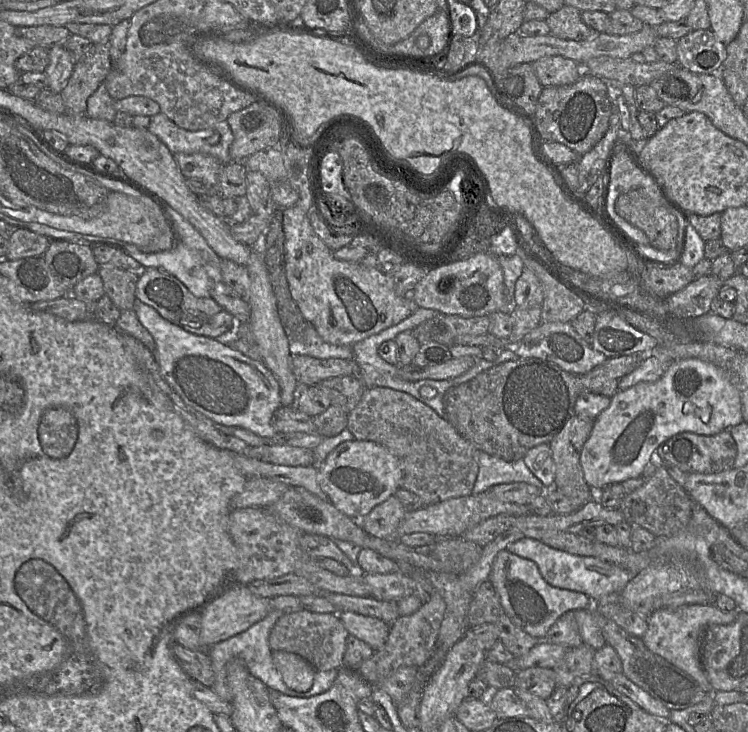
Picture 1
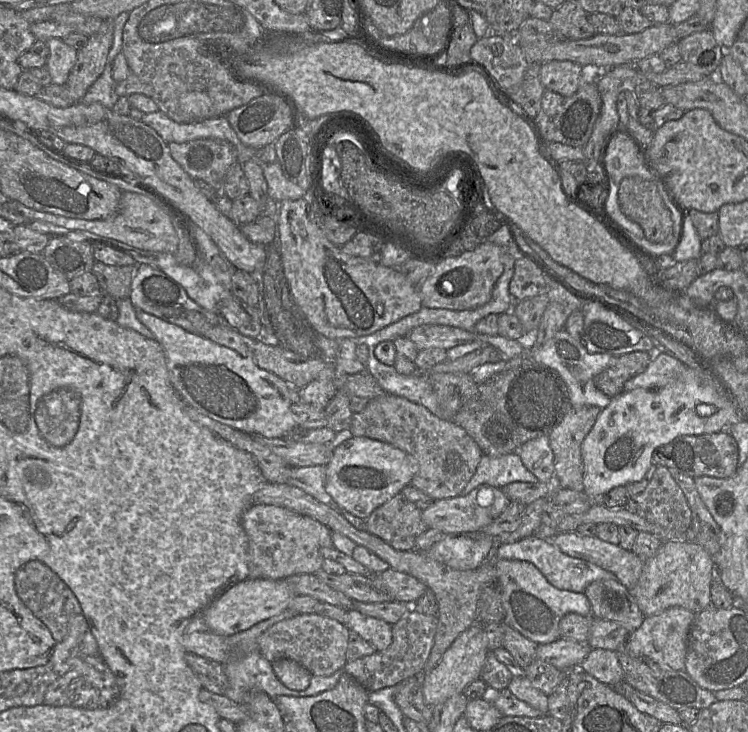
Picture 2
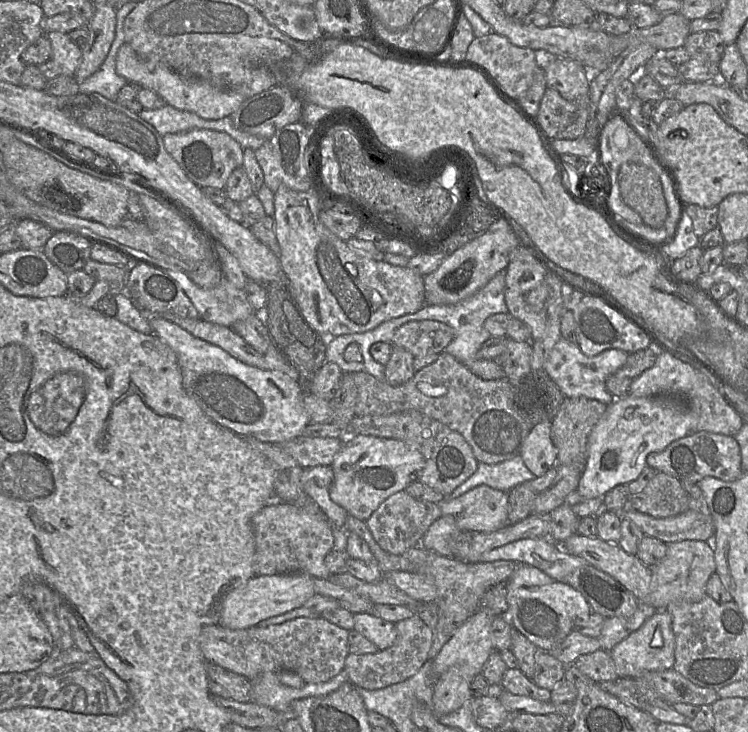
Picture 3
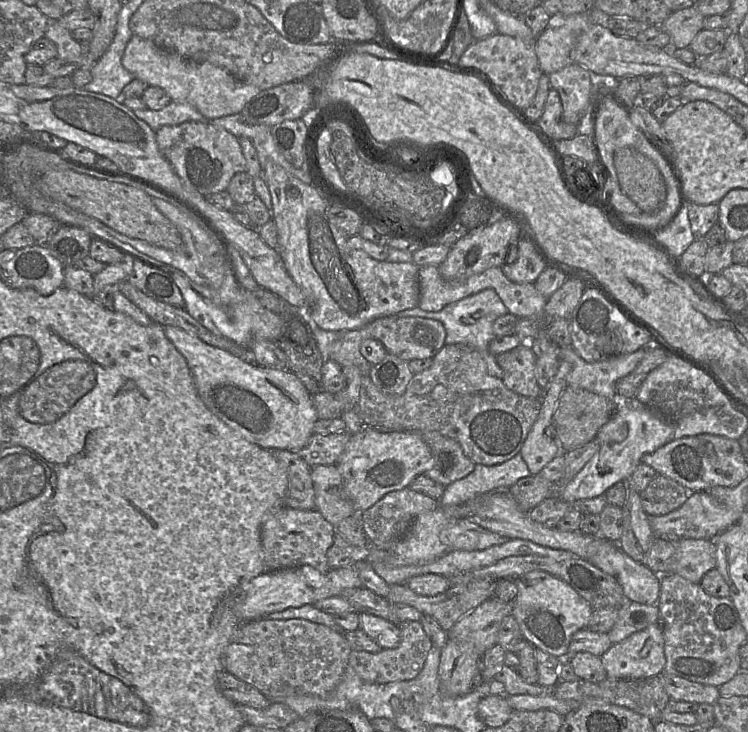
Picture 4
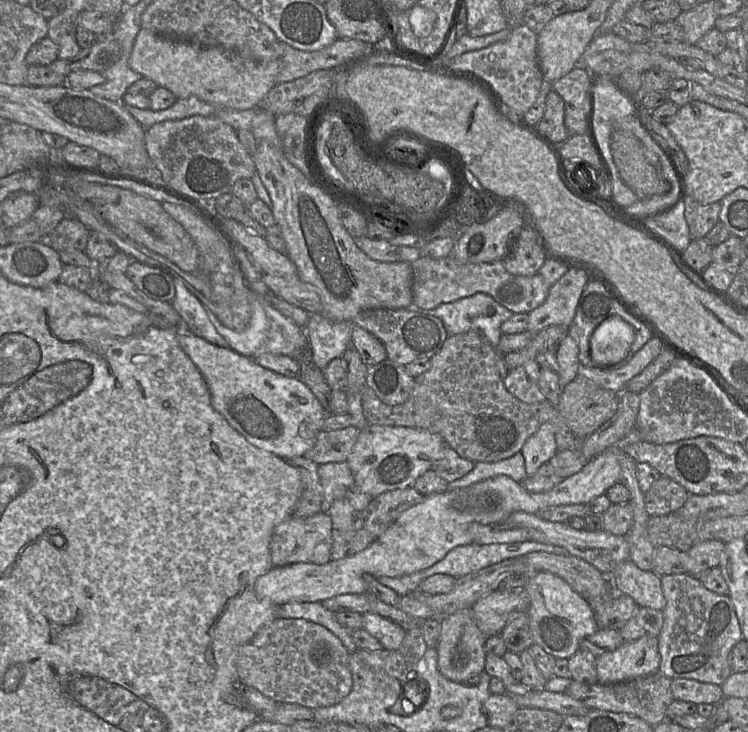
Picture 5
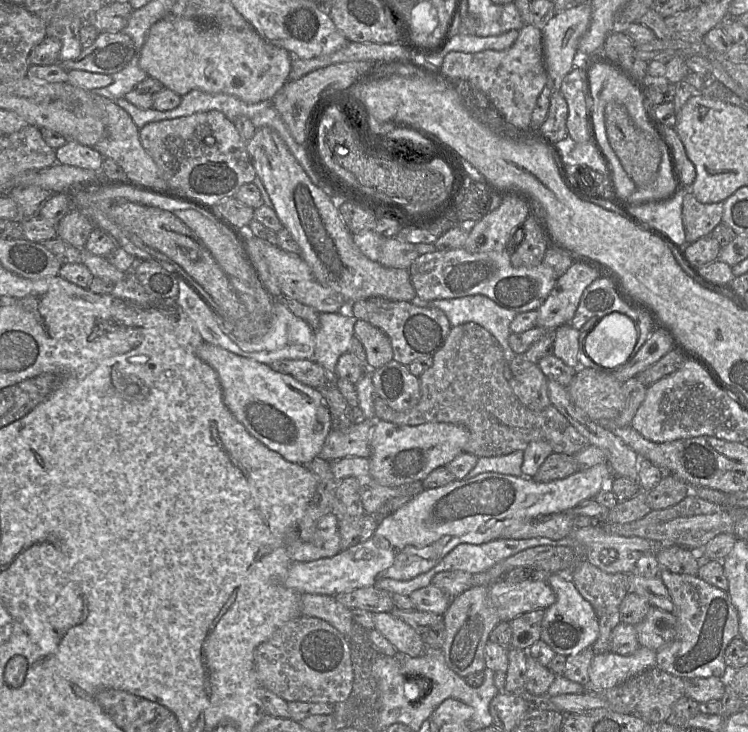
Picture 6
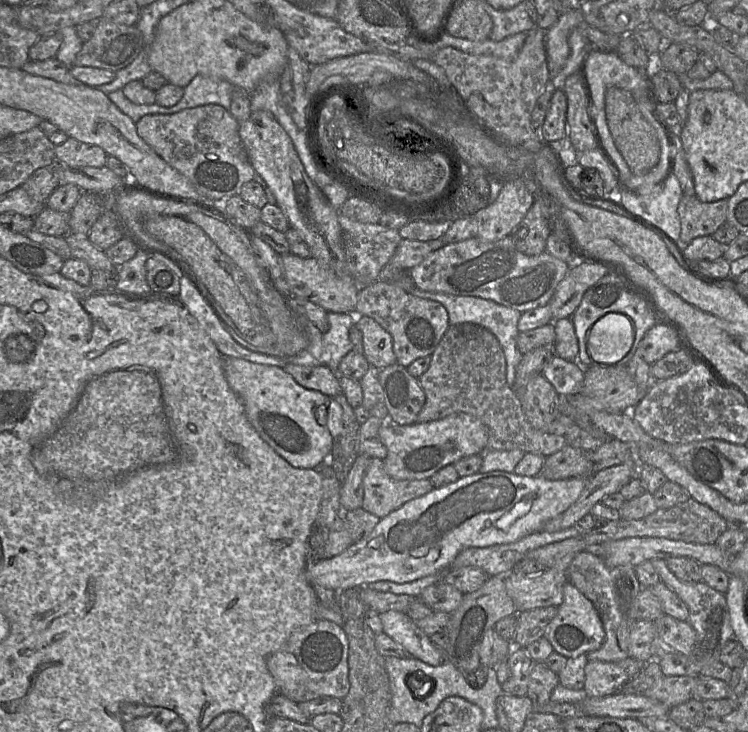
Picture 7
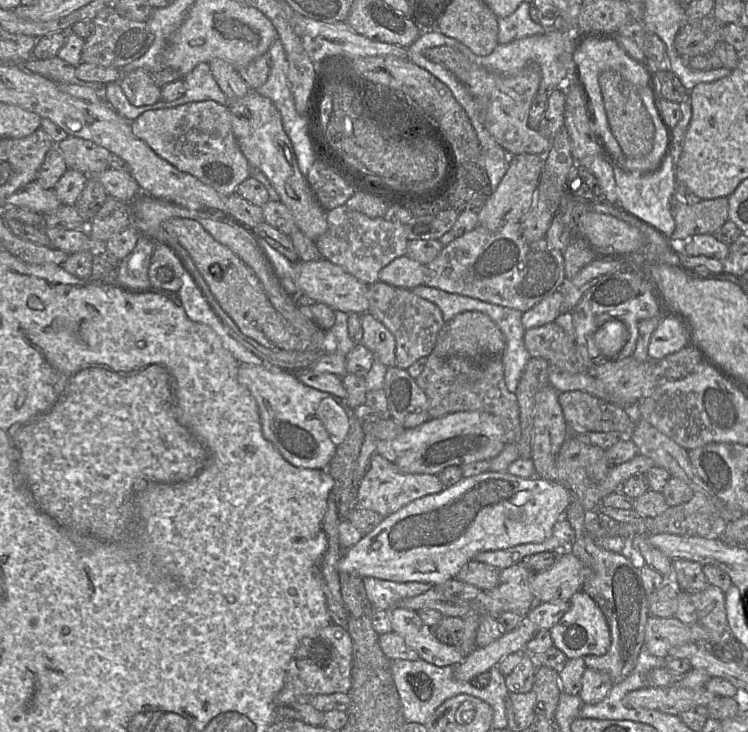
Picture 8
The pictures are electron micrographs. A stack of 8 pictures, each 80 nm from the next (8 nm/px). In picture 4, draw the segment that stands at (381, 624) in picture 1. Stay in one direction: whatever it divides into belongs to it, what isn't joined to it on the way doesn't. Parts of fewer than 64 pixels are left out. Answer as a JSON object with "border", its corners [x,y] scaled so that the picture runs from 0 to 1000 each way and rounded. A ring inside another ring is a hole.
{"border":[[[489,836],[480,837],[481,855],[511,887],[528,885],[536,876],[536,861],[528,850]]]}

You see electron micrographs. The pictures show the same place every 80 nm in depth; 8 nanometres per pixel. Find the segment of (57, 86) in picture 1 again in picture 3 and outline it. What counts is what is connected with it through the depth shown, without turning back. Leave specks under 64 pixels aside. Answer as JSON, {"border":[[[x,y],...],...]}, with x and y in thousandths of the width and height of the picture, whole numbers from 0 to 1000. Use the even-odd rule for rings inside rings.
{"border":[[[70,42],[60,48],[68,57],[68,82],[80,93],[80,102],[99,104],[110,79],[110,67],[90,45]]]}

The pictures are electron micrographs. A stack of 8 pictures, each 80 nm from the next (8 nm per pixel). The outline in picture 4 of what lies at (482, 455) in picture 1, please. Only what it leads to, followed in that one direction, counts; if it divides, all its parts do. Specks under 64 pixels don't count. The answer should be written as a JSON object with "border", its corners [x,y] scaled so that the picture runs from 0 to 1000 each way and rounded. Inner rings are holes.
{"border":[[[695,617],[668,634],[636,634],[627,649],[596,664],[587,684],[592,691],[614,690],[646,673],[679,671],[694,654],[709,649]]]}

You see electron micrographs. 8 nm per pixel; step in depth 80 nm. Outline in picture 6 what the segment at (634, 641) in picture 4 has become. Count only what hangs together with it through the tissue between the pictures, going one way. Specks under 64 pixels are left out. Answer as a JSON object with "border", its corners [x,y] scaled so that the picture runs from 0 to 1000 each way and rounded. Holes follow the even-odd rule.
{"border":[[[856,883],[844,895],[818,891],[795,893],[787,911],[787,939],[809,943],[878,908],[878,891]]]}

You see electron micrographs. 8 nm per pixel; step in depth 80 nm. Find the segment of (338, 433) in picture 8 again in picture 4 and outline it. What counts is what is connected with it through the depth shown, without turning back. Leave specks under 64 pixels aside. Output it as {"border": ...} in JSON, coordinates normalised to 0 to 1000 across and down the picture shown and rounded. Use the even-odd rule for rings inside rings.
{"border":[[[218,445],[218,451],[249,490],[273,553],[310,587],[357,615],[398,616],[410,607],[425,568],[417,538],[396,512],[326,492],[241,448]]]}

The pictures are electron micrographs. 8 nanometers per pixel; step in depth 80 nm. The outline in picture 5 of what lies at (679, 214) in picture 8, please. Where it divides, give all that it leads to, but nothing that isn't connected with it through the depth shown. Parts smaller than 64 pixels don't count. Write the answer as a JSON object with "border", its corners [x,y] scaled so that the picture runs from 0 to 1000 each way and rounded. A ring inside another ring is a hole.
{"border":[[[920,266],[913,276],[916,279],[914,295],[921,311],[922,327],[941,325],[953,309],[963,302],[964,277],[937,280]]]}

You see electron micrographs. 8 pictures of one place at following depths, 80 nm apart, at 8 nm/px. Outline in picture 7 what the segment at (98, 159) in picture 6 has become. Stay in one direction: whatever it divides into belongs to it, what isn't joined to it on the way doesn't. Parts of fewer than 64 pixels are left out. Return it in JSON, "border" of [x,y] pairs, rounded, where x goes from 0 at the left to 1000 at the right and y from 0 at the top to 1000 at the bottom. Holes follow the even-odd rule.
{"border":[[[91,189],[86,195],[74,199],[75,221],[96,230],[140,227],[144,212],[127,198]]]}

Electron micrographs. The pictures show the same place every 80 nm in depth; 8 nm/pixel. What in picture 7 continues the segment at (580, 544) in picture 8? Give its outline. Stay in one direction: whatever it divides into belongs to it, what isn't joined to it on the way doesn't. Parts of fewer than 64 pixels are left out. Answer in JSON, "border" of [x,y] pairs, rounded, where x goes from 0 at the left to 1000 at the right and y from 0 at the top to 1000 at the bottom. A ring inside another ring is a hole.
{"border":[[[777,753],[766,762],[758,777],[761,794],[770,801],[795,828],[809,862],[806,880],[798,888],[783,893],[786,903],[801,902],[806,904],[829,904],[841,898],[842,861],[845,848],[841,843],[844,827],[853,811],[861,805],[849,781],[849,775],[844,772],[830,772],[825,775],[813,775],[806,764],[786,753]]]}

